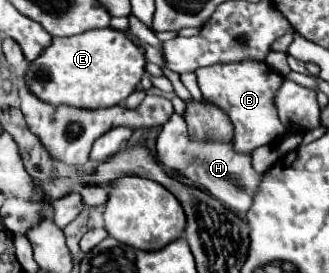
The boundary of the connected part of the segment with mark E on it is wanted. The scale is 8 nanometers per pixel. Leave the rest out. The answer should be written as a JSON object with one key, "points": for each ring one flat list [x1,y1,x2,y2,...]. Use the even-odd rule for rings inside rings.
{"points":[[96,28,88,30,70,38,54,38,52,44,36,58,36,62,30,62,24,80,26,86,38,96,44,98,50,104,70,104,78,108,106,108,114,104,122,104,138,86,146,72,146,56,144,48,134,44,130,40,130,32,114,30,114,28]]}

